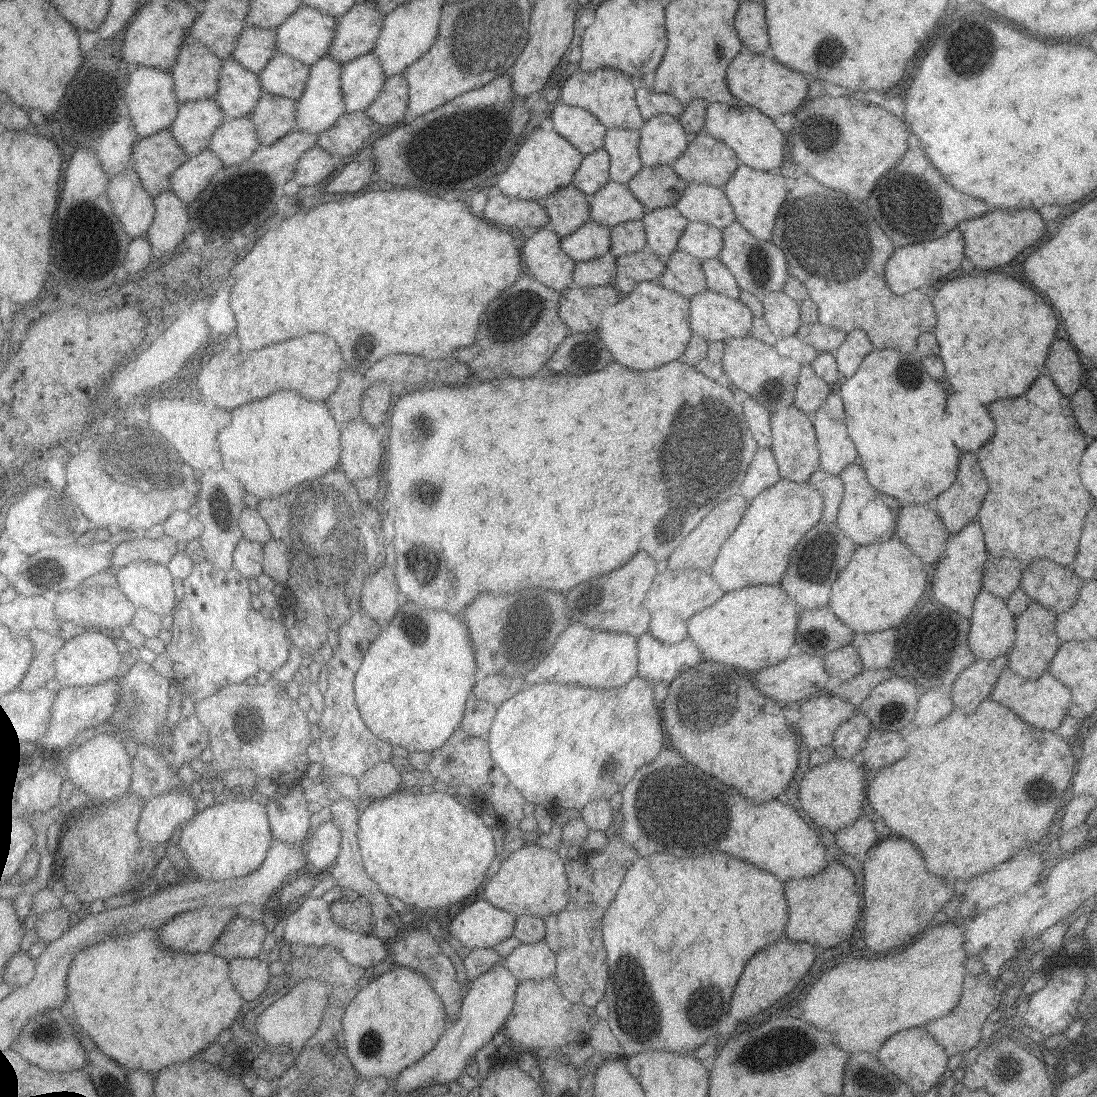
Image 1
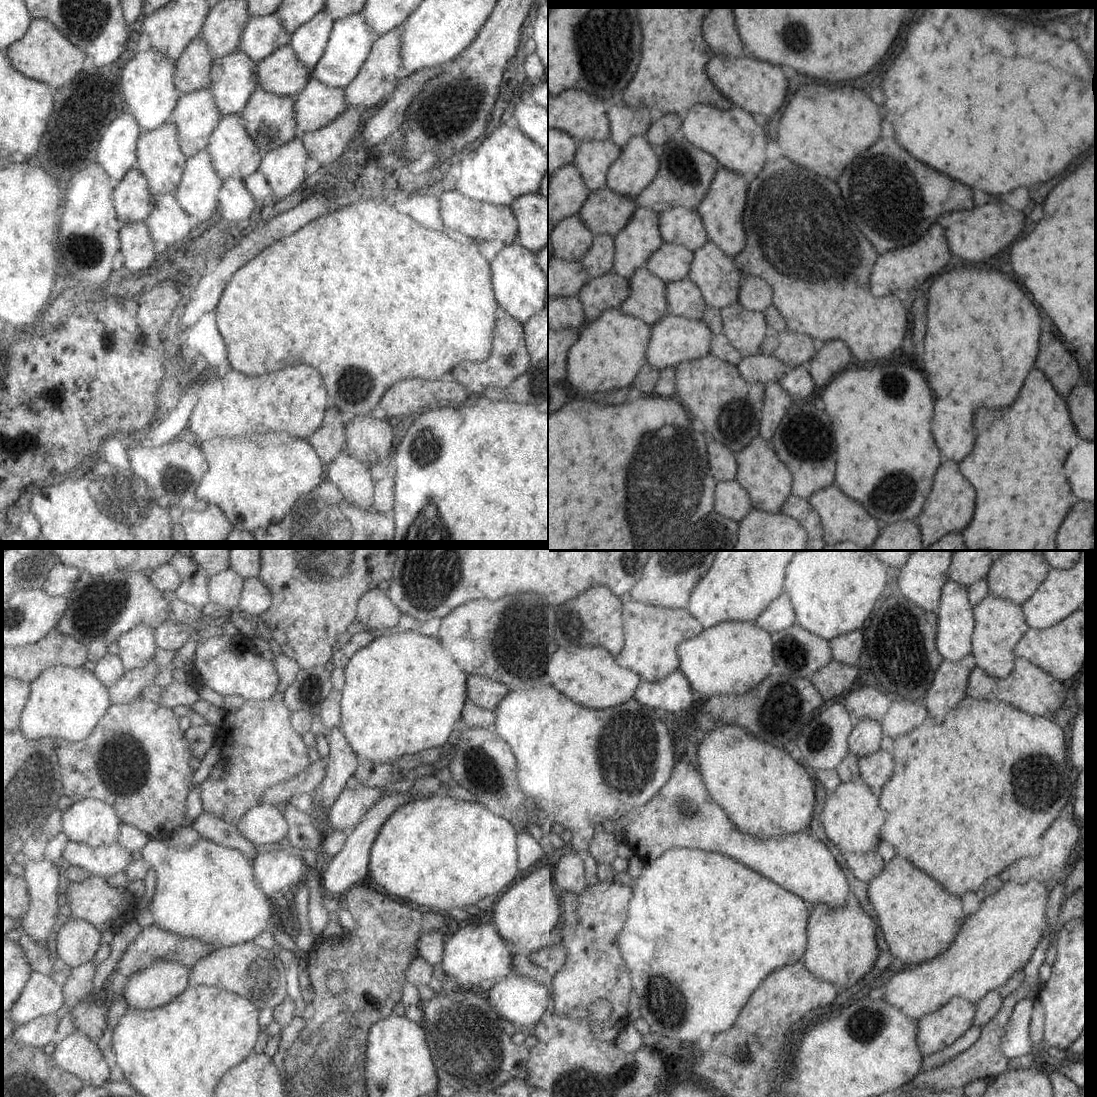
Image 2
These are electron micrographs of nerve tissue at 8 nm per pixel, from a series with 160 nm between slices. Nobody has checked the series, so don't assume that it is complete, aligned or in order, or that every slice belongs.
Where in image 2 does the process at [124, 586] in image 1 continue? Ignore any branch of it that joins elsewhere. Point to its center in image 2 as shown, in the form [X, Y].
[137, 648]

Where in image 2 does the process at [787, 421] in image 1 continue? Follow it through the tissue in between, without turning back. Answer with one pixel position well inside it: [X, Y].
[768, 482]

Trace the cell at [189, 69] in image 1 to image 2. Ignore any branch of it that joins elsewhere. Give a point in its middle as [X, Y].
[194, 73]

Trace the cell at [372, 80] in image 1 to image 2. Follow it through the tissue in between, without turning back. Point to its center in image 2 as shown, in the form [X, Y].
[350, 43]

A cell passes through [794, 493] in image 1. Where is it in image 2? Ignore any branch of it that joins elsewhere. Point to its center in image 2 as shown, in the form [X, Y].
[749, 573]

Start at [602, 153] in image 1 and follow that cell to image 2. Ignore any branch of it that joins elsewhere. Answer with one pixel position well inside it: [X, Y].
[563, 197]

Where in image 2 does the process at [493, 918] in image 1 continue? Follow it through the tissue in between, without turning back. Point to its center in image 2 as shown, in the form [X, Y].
[476, 954]

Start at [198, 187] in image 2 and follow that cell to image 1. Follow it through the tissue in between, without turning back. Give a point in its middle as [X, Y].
[189, 181]

